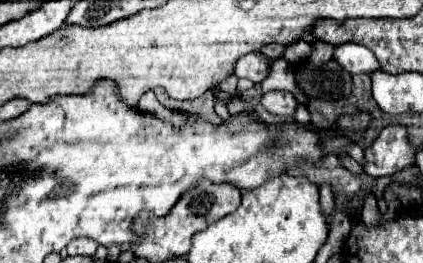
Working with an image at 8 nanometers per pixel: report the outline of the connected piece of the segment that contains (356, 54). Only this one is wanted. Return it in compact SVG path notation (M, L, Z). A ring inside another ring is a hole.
M358 44L336 46L334 48L334 58L350 74L372 74L376 70L382 70L376 56L368 48L358 46Z

